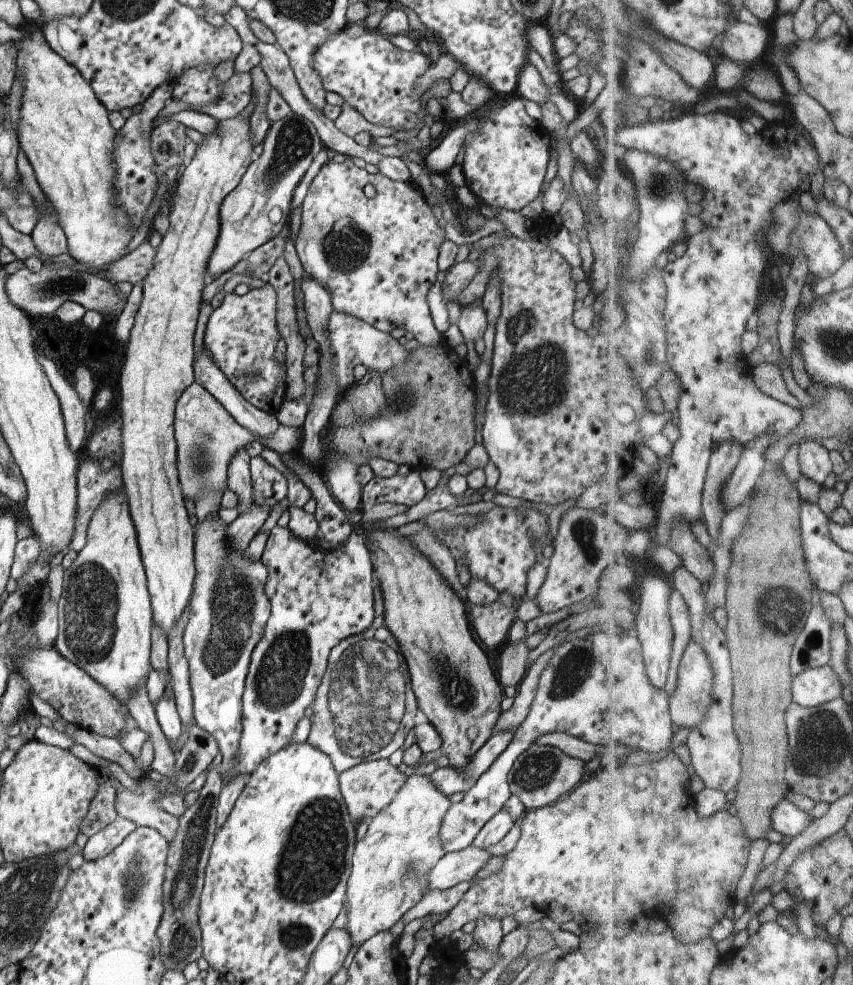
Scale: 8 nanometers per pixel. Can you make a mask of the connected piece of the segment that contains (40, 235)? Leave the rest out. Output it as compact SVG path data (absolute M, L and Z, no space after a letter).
M48 216L41 218L30 234L36 250L42 256L56 258L68 254L68 242L64 229Z

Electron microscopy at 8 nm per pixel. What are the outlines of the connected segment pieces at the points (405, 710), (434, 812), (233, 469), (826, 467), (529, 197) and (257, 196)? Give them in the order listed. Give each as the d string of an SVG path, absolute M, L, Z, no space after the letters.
M385 626L366 628L366 632L350 636L332 648L327 670L313 701L307 743L325 752L338 774L360 764L362 759L388 759L392 752L404 744L404 738L415 726L414 718L418 712L416 695L410 689L409 668L404 652Z
M412 774L406 778L392 802L370 820L366 836L356 843L353 866L347 880L345 904L348 904L348 922L345 929L354 946L379 932L396 929L404 914L422 900L427 890L430 891L426 878L436 866L436 860L444 858L447 853L440 840L440 826L451 804L448 796L430 782L428 775Z
M242 447L228 464L228 480L226 488L232 490L238 496L238 511L240 514L246 512L254 504L254 494L252 494L252 480L249 469L251 457Z
M818 440L807 441L800 446L802 474L820 486L831 485L835 475L832 451Z
M522 96L490 111L485 121L475 122L464 142L461 163L467 186L478 202L496 208L519 212L538 198L549 168L550 133L543 124L531 118L524 109Z
M296 113L272 123L263 140L263 151L246 169L240 184L220 204L220 232L208 258L206 284L222 276L256 248L272 240L289 223L290 202L296 186L310 168L313 158L323 150L323 142L314 128Z

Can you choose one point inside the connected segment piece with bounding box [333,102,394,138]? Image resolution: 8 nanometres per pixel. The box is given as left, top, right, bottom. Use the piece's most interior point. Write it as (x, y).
(349, 122)

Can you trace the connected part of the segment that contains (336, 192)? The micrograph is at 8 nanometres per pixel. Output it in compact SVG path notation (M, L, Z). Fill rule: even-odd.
M348 157L344 162L334 164L334 162L325 163L320 171L314 176L307 194L302 203L301 224L294 243L294 248L298 254L298 258L304 267L305 273L310 274L310 278L314 278L328 294L332 301L333 310L341 312L341 314L347 314L355 316L358 320L363 320L366 324L374 326L379 331L390 333L394 328L398 328L398 325L404 326L406 331L412 332L416 340L420 345L434 348L438 346L438 343L444 341L442 333L438 332L436 325L434 324L431 310L427 301L428 290L436 283L436 274L438 274L438 256L440 252L440 245L445 241L444 229L438 226L438 220L436 216L432 214L430 206L428 206L425 197L422 194L422 190L417 186L410 186L407 182L394 182L386 176L382 176L380 171L377 174L370 174L365 169L356 167L356 164L352 162L352 159ZM366 186L372 186L376 192L372 198L366 197Z

